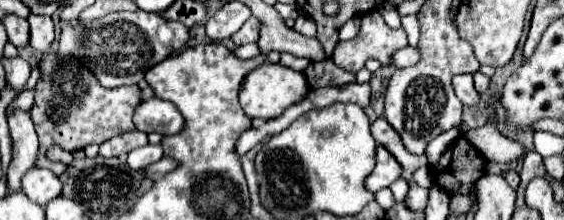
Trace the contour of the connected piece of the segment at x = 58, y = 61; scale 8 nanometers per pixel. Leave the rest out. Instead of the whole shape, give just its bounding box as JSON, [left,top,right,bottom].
[31,54,141,176]

